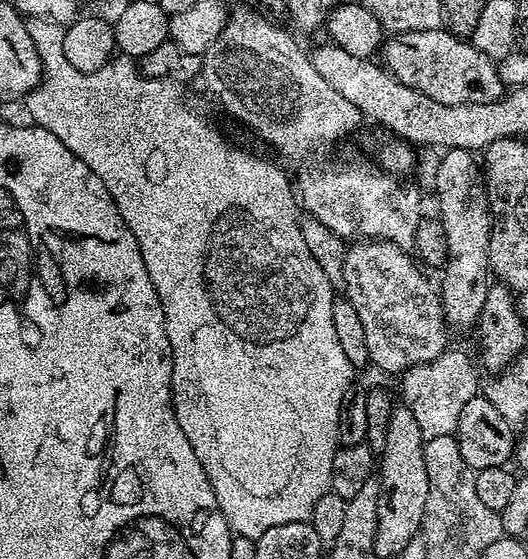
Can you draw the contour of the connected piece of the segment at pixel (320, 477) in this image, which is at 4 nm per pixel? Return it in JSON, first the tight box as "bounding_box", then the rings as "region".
{"bounding_box":[22,18,354,540],"region":[[[28,18],[28,31],[34,40],[34,48],[38,48],[38,56],[44,62],[44,72],[40,80],[40,85],[35,86],[28,94],[24,95],[22,105],[28,109],[28,114],[35,125],[46,128],[46,132],[50,132],[54,136],[58,136],[58,140],[62,140],[62,144],[66,144],[66,148],[70,148],[70,152],[74,152],[74,156],[78,156],[78,160],[82,160],[82,164],[86,164],[90,168],[90,172],[94,172],[98,176],[98,180],[102,180],[102,184],[106,184],[106,192],[110,192],[110,196],[114,200],[114,204],[118,208],[118,212],[122,216],[124,226],[130,228],[130,232],[134,232],[134,240],[138,240],[138,248],[142,252],[142,264],[146,264],[146,272],[150,272],[150,280],[154,284],[154,288],[158,292],[158,300],[162,304],[162,312],[164,313],[164,323],[166,324],[166,336],[170,340],[170,348],[172,349],[172,407],[176,413],[178,424],[182,428],[182,432],[186,432],[186,440],[190,440],[190,448],[194,448],[194,456],[198,456],[198,460],[202,464],[202,468],[206,468],[206,476],[210,480],[210,484],[214,488],[214,496],[220,505],[220,511],[224,513],[224,518],[228,522],[228,529],[232,531],[233,535],[241,538],[251,538],[253,540],[260,538],[262,532],[268,531],[269,528],[274,528],[278,524],[290,524],[291,522],[306,522],[311,519],[314,512],[314,504],[318,504],[318,500],[323,494],[329,493],[332,489],[332,469],[334,468],[334,456],[340,446],[338,440],[338,412],[342,408],[342,396],[346,396],[346,392],[353,385],[352,375],[354,369],[352,364],[346,358],[342,347],[338,344],[337,333],[334,330],[333,313],[331,311],[332,302],[334,299],[334,287],[327,280],[325,273],[319,268],[318,263],[310,256],[309,249],[306,248],[306,240],[302,240],[302,228],[300,227],[301,215],[296,214],[298,211],[298,202],[294,197],[294,182],[291,177],[284,175],[285,167],[280,166],[264,166],[264,162],[256,154],[251,154],[248,150],[243,150],[240,146],[235,146],[232,142],[227,142],[226,139],[220,135],[220,130],[216,126],[211,126],[206,119],[200,114],[195,114],[192,110],[184,110],[188,102],[184,99],[185,87],[180,84],[174,84],[171,78],[147,78],[145,74],[141,74],[137,63],[127,56],[113,57],[111,62],[108,62],[102,68],[98,68],[98,72],[78,72],[78,68],[74,68],[74,64],[70,64],[70,60],[66,60],[66,52],[64,51],[64,30],[61,23],[52,22],[48,18]]]}

